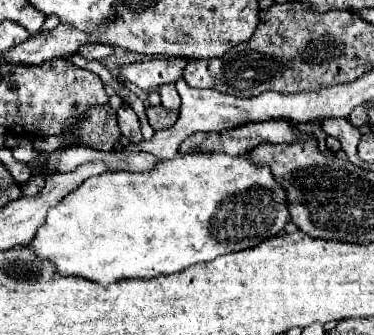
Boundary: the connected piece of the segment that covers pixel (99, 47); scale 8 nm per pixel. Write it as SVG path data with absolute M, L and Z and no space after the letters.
M85 44L79 48L79 54L85 60L103 60L103 58L113 54L113 48L107 44Z

